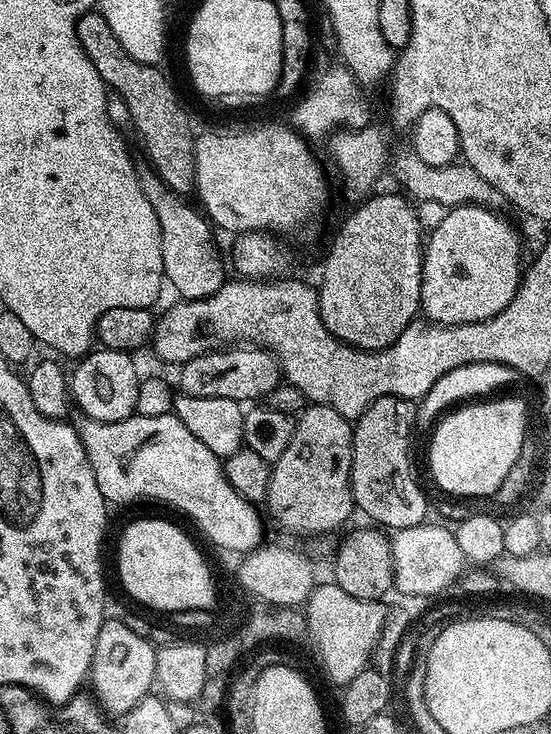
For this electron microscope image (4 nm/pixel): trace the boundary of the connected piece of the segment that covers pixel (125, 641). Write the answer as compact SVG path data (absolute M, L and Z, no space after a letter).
M105 619L102 630L98 630L98 642L94 642L94 658L90 673L90 688L99 702L100 707L112 718L122 718L142 697L153 691L156 683L156 649L155 643L151 644L140 632L135 632L128 624L120 620Z

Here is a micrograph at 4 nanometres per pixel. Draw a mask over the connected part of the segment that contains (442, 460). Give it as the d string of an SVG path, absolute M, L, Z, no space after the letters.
M512 396L506 397L505 400L494 399L496 398L488 398L483 402L465 403L449 411L435 425L436 433L433 434L432 445L428 448L428 468L432 471L437 486L452 496L491 497L498 490L498 486L502 486L506 474L510 474L510 466L514 466L522 450L524 437L529 431L528 412L524 409L523 402L515 400Z

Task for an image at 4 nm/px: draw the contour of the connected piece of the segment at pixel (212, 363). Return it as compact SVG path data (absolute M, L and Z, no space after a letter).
M225 346L215 352L207 352L201 356L195 356L192 360L179 365L180 388L185 396L194 398L230 398L241 402L260 402L274 391L282 383L282 373L276 357L271 352L255 346Z

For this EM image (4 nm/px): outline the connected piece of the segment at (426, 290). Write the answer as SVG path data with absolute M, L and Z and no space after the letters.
M464 204L449 207L444 217L436 224L432 233L427 233L423 245L424 265L420 287L420 312L434 324L465 324L482 322L494 318L514 298L520 289L522 264L520 268L520 236L508 220L500 217L499 211L480 204Z

